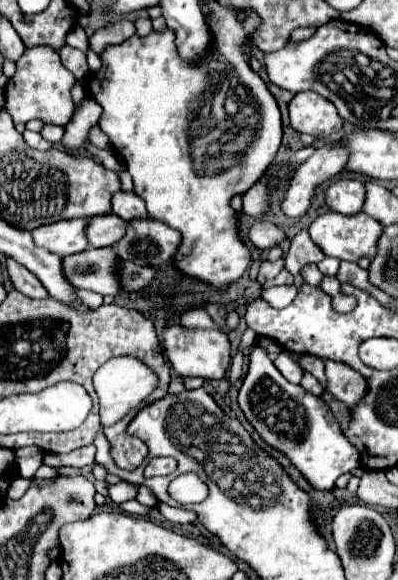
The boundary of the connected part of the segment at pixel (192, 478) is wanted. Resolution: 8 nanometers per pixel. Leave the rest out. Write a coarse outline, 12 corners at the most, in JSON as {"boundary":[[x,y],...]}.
{"boundary":[[193,472],[177,476],[169,494],[179,504],[199,504],[209,492]]}

